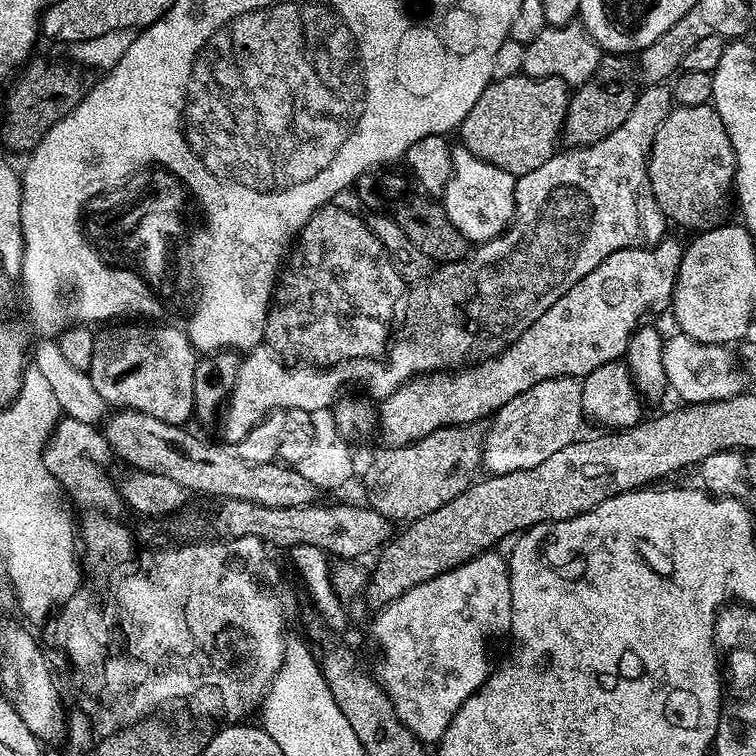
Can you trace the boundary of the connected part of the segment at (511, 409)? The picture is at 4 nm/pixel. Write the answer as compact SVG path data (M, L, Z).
M563 376L557 380L538 382L538 386L530 386L530 390L506 402L506 406L491 417L492 429L489 427L484 433L483 467L492 474L530 470L530 466L546 462L550 454L577 439L579 432L576 431L584 416L580 386L579 379Z

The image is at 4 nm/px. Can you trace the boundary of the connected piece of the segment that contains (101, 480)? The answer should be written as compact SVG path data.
M61 419L52 431L44 450L46 470L56 480L61 489L68 491L73 502L80 508L89 508L92 512L116 512L122 508L117 485L112 484L104 467L108 459L113 459L112 447L106 442L103 431L97 426L87 425L72 419Z

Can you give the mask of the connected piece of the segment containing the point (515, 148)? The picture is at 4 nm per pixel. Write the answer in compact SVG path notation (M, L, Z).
M521 74L493 80L460 124L459 143L482 162L493 164L515 178L525 176L530 170L538 170L557 151L556 140L558 144L562 136L569 99L569 85L553 76L536 80Z

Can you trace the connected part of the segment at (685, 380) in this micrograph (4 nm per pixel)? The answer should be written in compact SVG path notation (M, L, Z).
M681 332L675 335L665 339L662 364L669 389L676 392L683 403L702 404L725 400L745 391L744 386L748 384L746 374L727 345L699 343Z

